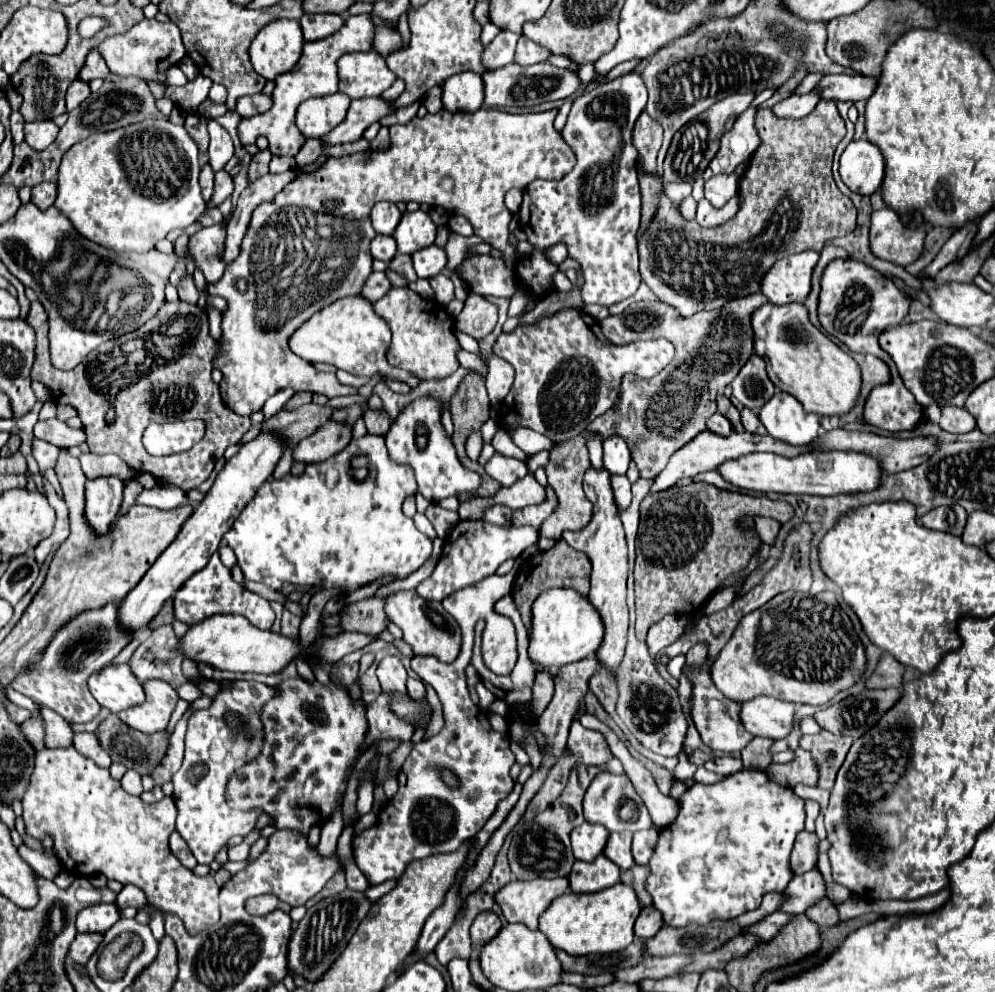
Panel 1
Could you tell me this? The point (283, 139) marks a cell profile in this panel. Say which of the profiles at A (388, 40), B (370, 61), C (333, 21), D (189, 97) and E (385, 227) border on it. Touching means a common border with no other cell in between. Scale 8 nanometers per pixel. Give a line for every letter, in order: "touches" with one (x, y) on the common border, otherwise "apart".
A: touches (373, 37)
B: touches (340, 57)
C: touches (329, 34)
D: apart
E: apart

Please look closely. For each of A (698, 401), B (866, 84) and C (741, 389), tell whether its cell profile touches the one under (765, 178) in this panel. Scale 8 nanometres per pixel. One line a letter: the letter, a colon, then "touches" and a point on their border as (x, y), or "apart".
A: touches (704, 310)
B: touches (828, 99)
C: apart

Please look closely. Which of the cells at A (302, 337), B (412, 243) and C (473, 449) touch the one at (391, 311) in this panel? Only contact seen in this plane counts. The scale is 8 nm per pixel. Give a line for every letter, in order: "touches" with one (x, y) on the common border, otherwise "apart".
A: touches (390, 343)
B: apart
C: apart

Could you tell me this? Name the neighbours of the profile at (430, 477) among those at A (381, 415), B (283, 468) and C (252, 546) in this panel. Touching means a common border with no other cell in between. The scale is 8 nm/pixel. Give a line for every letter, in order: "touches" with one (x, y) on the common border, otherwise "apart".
A: touches (389, 428)
B: apart
C: touches (401, 462)

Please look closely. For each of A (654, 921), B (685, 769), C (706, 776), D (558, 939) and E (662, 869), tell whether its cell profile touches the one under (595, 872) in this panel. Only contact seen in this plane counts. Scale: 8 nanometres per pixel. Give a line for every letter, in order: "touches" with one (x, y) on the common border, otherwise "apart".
A: apart
B: apart
C: apart
D: touches (594, 892)
E: apart

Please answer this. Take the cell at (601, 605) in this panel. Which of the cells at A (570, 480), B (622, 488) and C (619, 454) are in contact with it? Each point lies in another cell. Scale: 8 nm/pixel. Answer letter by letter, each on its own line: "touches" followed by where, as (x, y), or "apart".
A: touches (588, 500)
B: touches (613, 494)
C: touches (608, 471)

